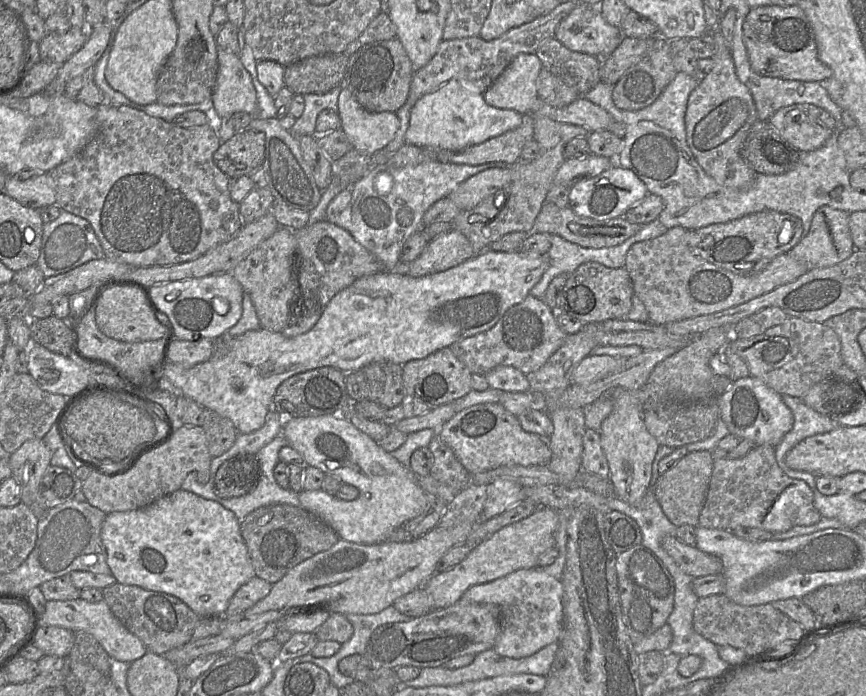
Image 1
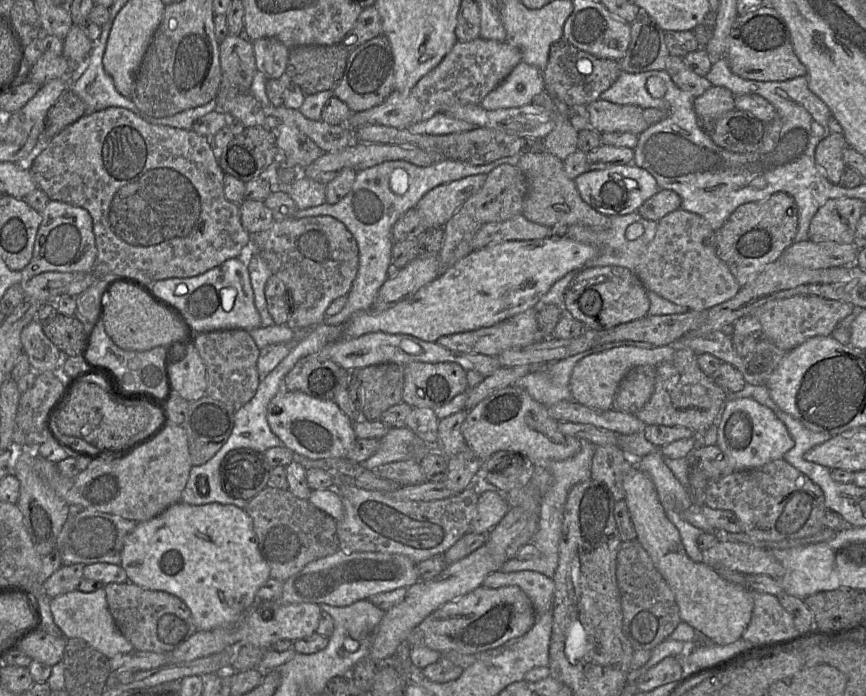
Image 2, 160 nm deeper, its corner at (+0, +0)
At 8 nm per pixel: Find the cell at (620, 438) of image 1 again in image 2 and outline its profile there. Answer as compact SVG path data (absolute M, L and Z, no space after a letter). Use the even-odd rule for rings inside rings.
M631 465L625 474L623 488L637 541L674 593L681 621L717 645L731 644L742 638L754 608L751 591L726 581L713 568L688 557L678 529L666 516L653 481L636 465Z

